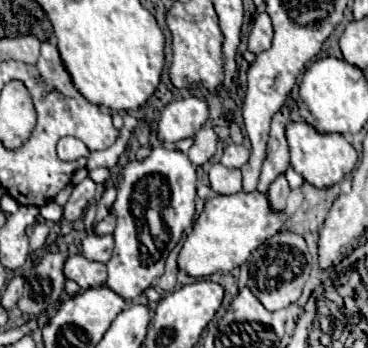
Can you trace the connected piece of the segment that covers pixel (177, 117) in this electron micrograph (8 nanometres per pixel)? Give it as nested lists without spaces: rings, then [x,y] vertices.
[[[184,97],[166,105],[158,121],[160,141],[180,141],[192,137],[208,119],[208,103],[204,97]]]

